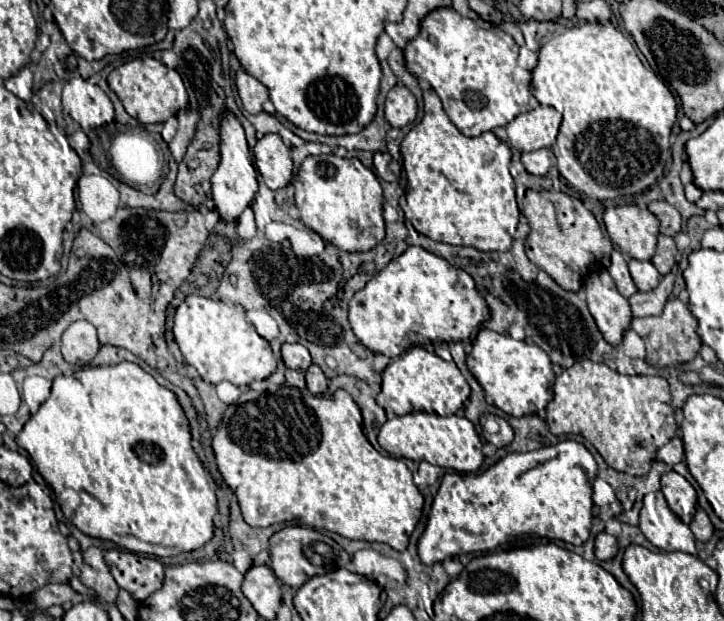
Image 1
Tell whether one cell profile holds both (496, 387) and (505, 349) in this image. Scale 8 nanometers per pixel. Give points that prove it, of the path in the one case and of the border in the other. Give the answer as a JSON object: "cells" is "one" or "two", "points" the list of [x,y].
{"cells":"one","points":[[498,370]]}

